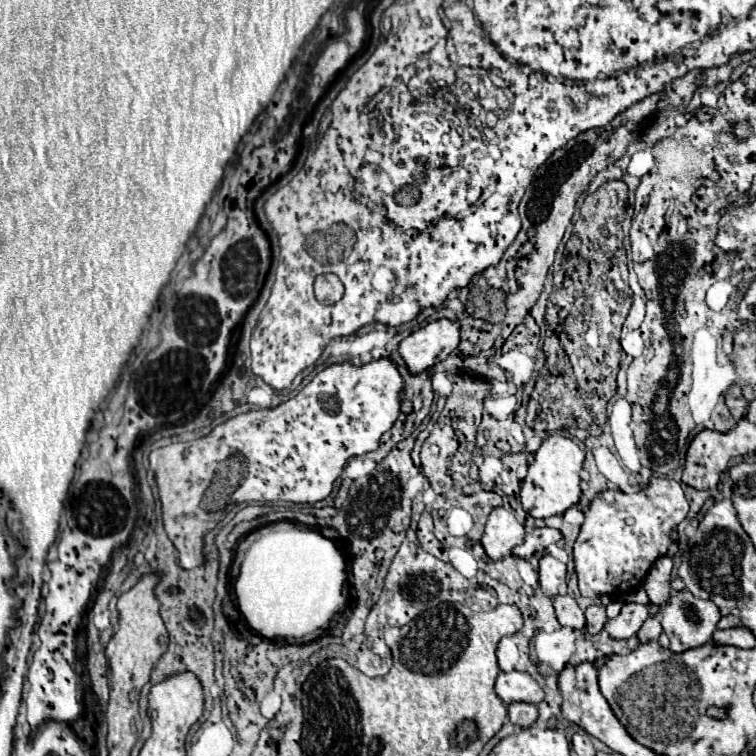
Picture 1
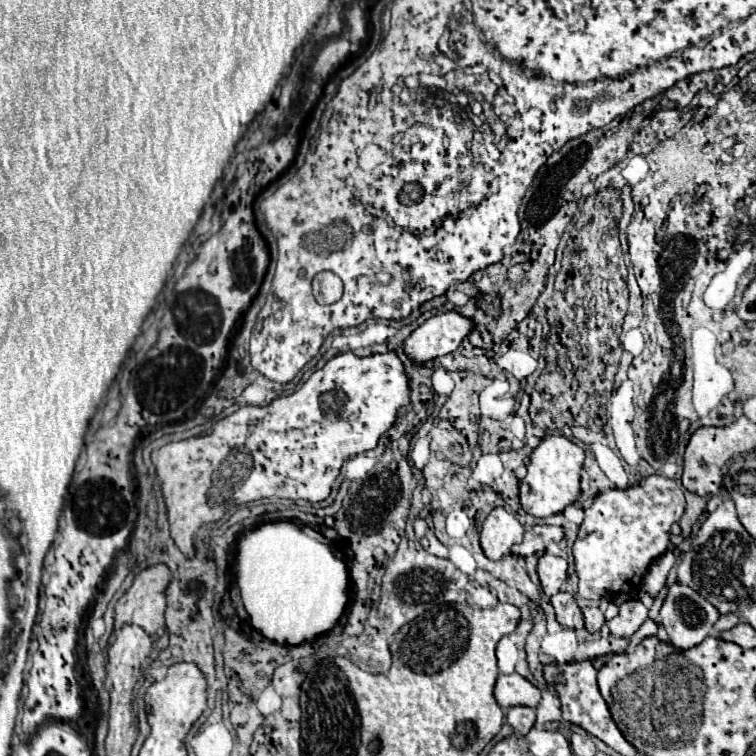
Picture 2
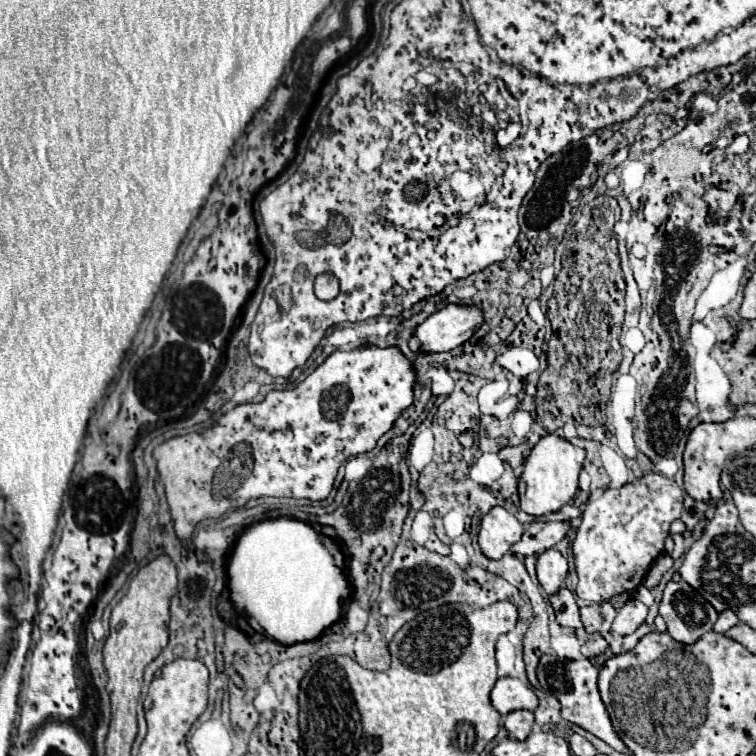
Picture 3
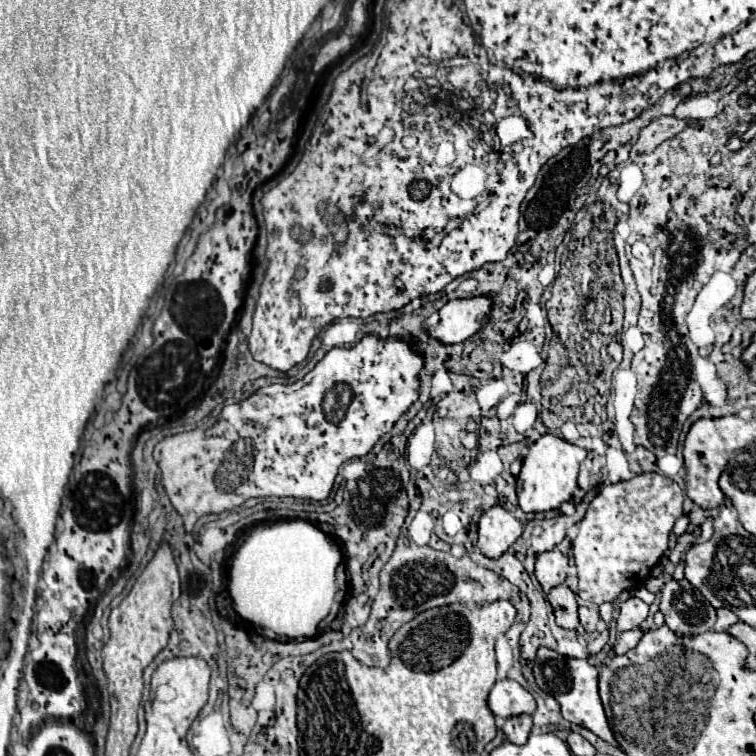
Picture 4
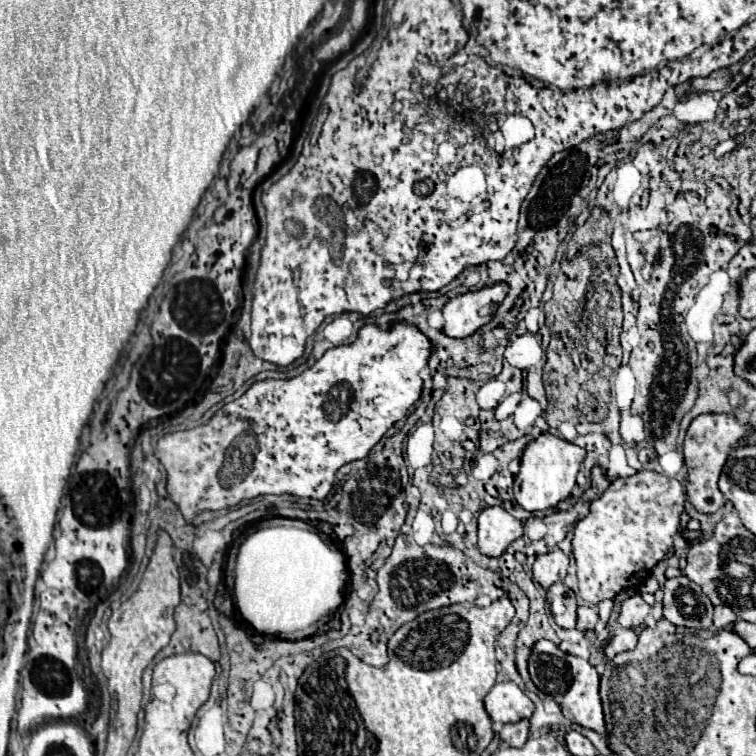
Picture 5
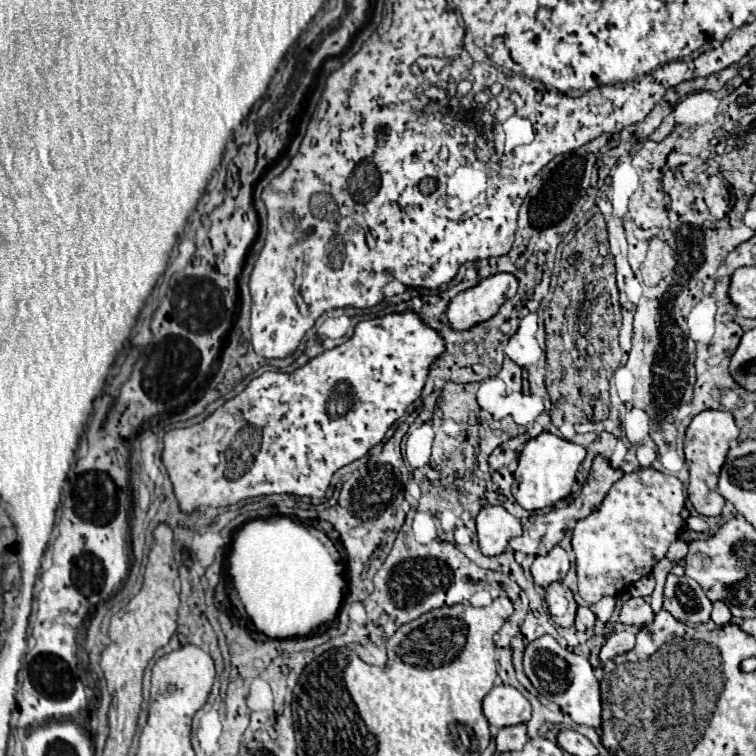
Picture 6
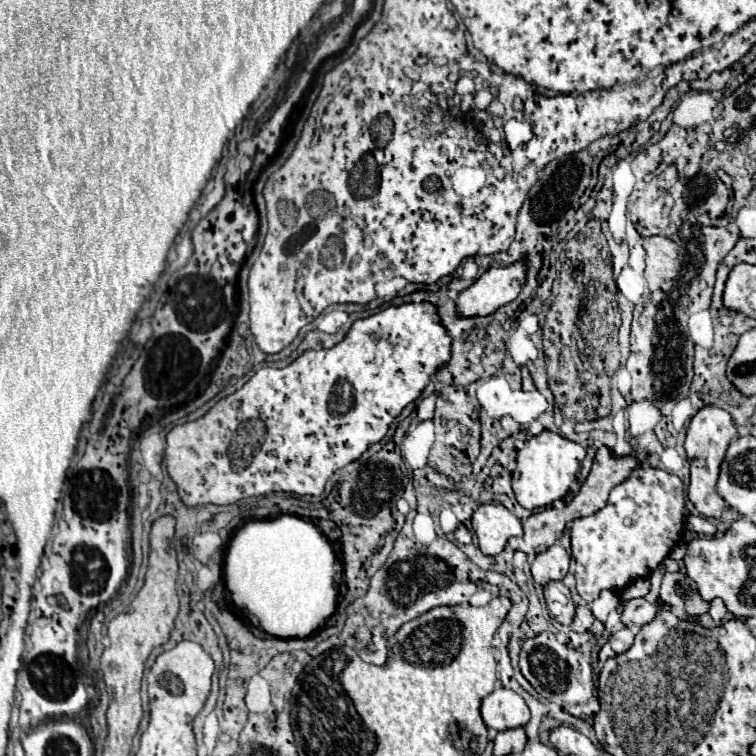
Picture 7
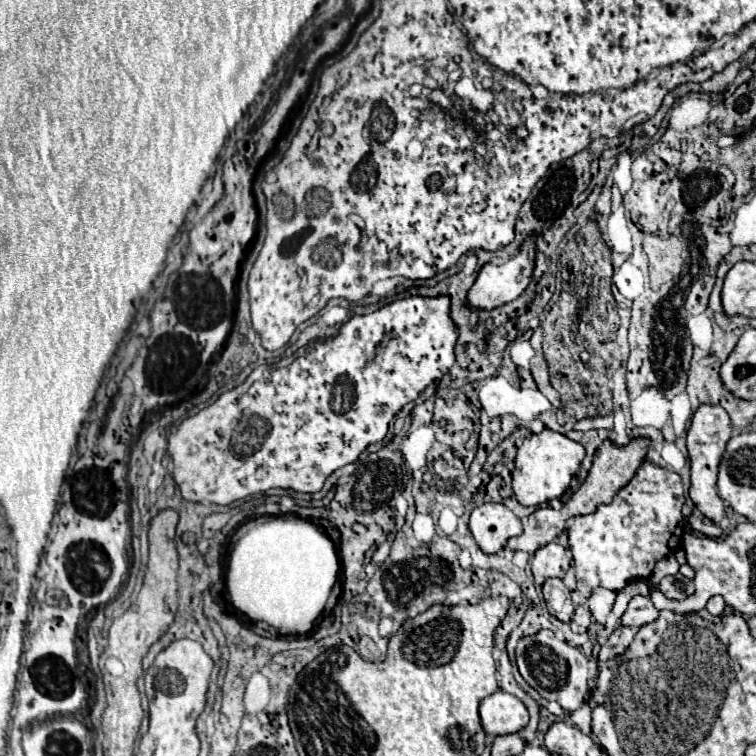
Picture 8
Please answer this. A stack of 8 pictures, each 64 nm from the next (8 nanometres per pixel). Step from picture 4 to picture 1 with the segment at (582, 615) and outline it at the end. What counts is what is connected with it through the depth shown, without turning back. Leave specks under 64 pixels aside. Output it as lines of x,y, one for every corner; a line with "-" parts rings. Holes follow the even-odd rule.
588,606
588,608
584,610
584,614
586,614
586,630
588,630
590,634
598,634
598,632
604,628
606,620
608,620
602,606

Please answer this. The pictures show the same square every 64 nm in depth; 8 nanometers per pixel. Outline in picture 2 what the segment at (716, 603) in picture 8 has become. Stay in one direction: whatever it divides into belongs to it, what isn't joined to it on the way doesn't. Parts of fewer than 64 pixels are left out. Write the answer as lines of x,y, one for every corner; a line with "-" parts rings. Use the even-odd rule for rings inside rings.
724,614
724,616
720,616
720,620
714,624
714,632
730,630
730,628
734,628
738,622
740,622
740,620
738,620
736,614

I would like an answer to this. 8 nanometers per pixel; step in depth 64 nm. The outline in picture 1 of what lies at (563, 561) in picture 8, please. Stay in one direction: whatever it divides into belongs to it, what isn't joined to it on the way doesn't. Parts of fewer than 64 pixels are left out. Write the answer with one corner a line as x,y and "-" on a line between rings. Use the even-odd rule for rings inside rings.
546,554
540,558
540,568
538,568
538,576
540,576
540,586
542,592
546,596
556,596
560,586
566,582
566,564
556,560
554,556

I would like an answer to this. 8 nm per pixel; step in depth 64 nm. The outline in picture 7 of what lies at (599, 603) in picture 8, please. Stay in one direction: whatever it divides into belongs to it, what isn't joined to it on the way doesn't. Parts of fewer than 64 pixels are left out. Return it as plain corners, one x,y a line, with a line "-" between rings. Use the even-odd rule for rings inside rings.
604,590
604,592
600,592
600,596
594,602
590,602
590,610
592,610
596,620
606,622
608,614
616,608
616,604
618,604
618,596
614,592

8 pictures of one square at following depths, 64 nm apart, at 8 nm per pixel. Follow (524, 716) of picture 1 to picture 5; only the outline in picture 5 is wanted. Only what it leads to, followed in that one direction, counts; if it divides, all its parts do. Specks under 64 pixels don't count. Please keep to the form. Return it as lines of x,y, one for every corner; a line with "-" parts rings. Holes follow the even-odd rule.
520,720
516,724
506,724
500,730
500,740
504,746
512,746
512,748
522,748
528,740
528,730
530,730
530,722
528,720

